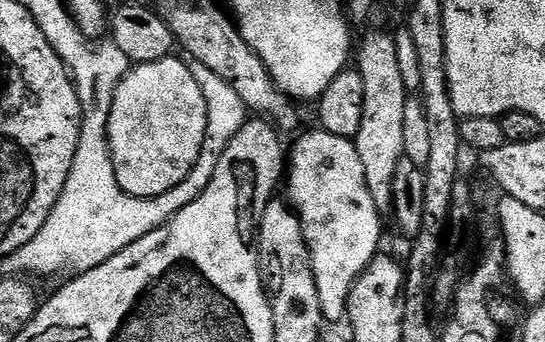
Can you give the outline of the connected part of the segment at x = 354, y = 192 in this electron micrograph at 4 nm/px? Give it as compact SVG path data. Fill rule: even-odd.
M315 131L316 133L308 133L305 137L300 137L296 141L296 146L290 149L290 160L286 165L286 185L288 181L288 193L290 204L296 210L296 216L300 218L300 226L304 232L306 239L306 247L310 251L310 259L312 260L312 270L314 271L314 279L318 283L318 303L322 303L322 315L325 322L332 321L343 322L348 311L348 296L354 287L354 283L362 275L362 271L370 264L381 252L380 249L380 217L382 210L374 203L374 199L370 195L370 191L366 187L366 175L362 171L362 159L358 159L358 151L355 144L347 137L339 137L338 135L330 135L323 131Z

